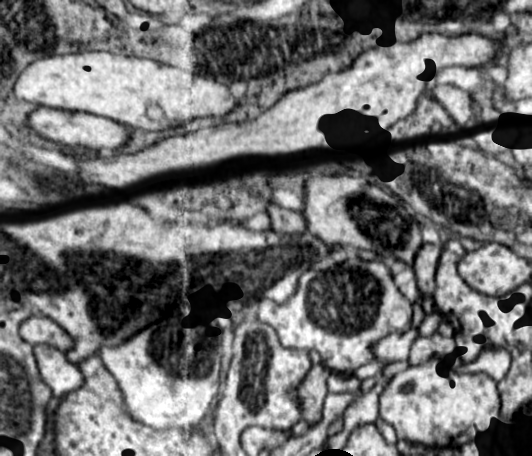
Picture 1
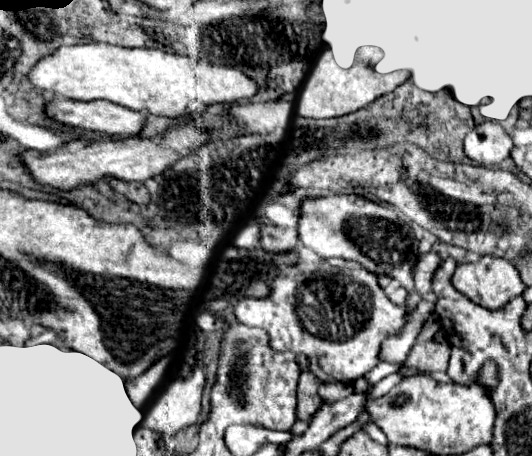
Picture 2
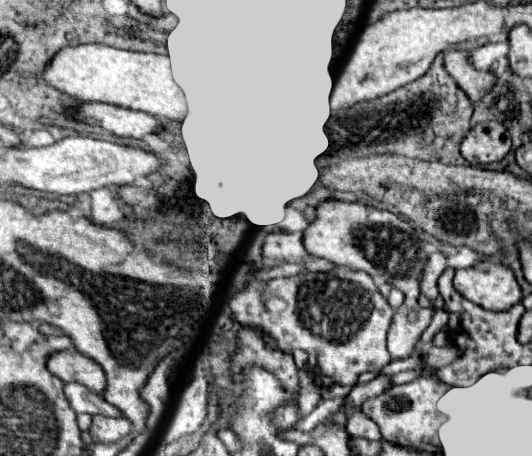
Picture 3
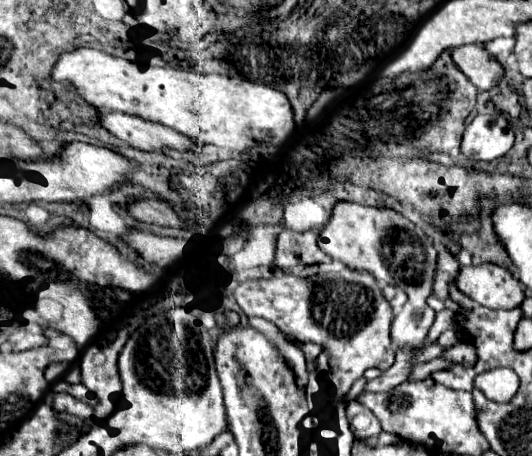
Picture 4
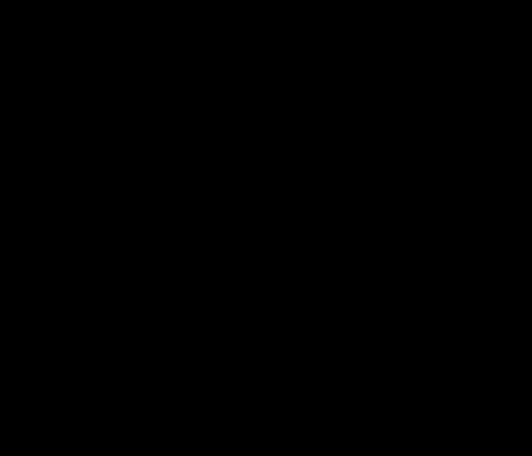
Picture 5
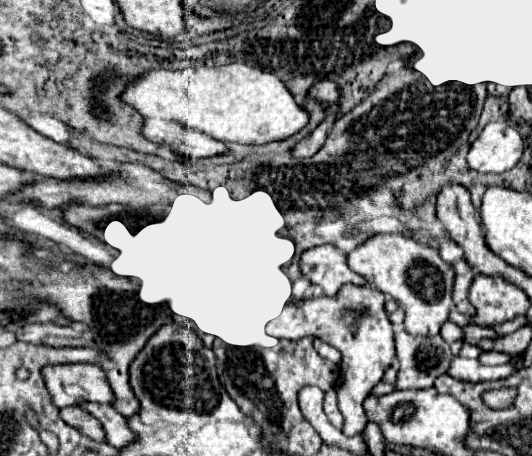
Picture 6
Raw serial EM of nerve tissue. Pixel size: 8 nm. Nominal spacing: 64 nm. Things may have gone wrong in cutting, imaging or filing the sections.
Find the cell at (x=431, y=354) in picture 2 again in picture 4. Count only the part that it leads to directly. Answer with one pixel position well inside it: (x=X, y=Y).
(x=463, y=352)

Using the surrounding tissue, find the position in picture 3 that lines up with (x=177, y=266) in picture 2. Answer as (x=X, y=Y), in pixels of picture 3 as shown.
(x=178, y=264)

